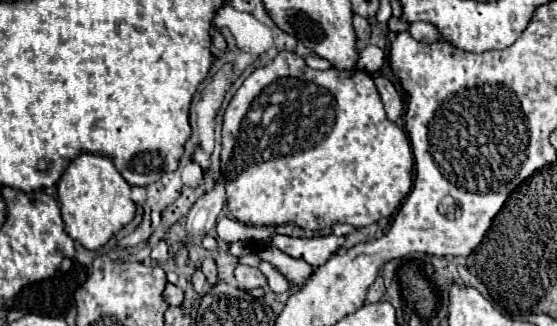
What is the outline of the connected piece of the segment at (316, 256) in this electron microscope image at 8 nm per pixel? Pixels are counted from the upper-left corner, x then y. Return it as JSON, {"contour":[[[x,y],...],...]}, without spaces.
{"contour":[[[275,235],[273,245],[295,259],[305,259],[309,265],[315,265],[317,269],[325,265],[333,253],[337,253],[337,249],[343,245],[343,237],[327,235],[313,239],[295,239],[287,235]]]}

